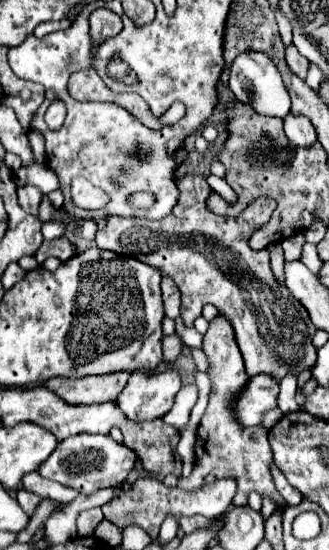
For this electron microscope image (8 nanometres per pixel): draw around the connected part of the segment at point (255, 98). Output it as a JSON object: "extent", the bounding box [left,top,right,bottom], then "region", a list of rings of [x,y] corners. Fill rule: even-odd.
{"extent":[228,51,292,117],"region":[[[248,51],[248,53],[238,55],[234,65],[232,65],[228,87],[240,103],[250,105],[256,113],[260,113],[264,117],[286,117],[288,111],[290,111],[292,103],[290,103],[288,89],[282,83],[282,77],[280,77],[276,65],[264,53]]]}

